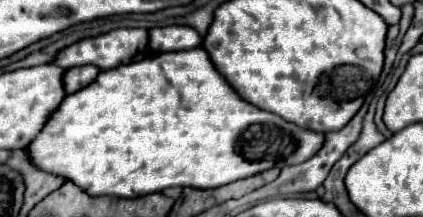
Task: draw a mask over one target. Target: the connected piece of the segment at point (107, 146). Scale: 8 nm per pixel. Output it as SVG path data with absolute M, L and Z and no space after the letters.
M193 48L155 54L141 62L99 72L89 86L63 98L27 150L29 160L39 170L75 182L89 196L139 198L171 186L217 188L269 168L301 164L321 148L323 138L323 134L303 130L241 100L215 70L207 52Z

